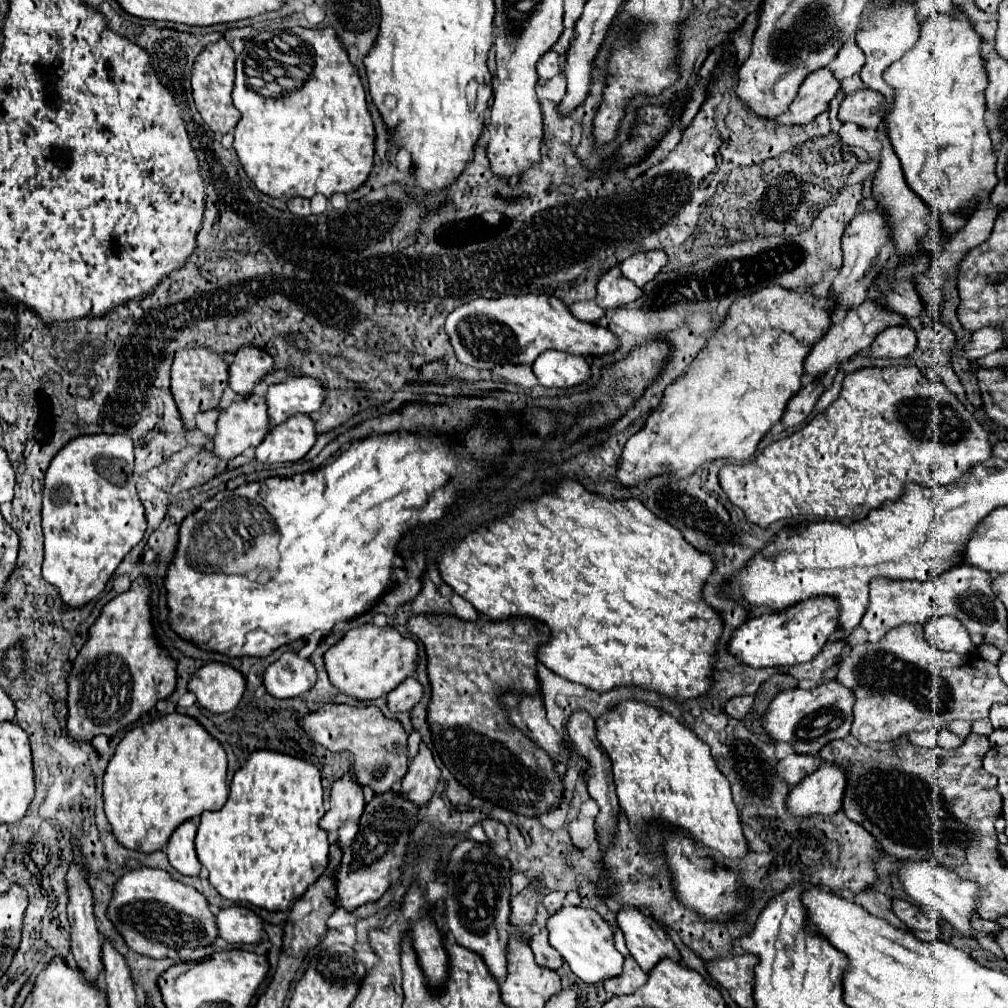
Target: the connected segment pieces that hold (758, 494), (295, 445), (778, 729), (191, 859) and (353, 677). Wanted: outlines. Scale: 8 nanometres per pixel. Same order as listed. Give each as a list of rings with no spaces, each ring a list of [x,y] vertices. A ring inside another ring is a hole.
[[[899,365],[899,367],[883,367],[883,369],[881,367],[863,367],[863,369],[857,369],[857,371],[853,371],[853,373],[849,373],[845,377],[841,395],[837,397],[837,401],[833,401],[827,407],[827,413],[823,411],[823,413],[815,415],[801,431],[797,431],[797,433],[793,433],[793,435],[789,435],[785,439],[773,441],[769,447],[763,449],[761,455],[757,455],[749,463],[723,465],[721,471],[719,471],[719,485],[725,491],[727,499],[733,505],[737,505],[751,523],[757,523],[759,527],[769,527],[773,521],[787,519],[787,517],[797,517],[797,515],[815,517],[815,519],[829,519],[829,521],[861,521],[865,513],[869,513],[871,509],[881,507],[885,501],[897,501],[903,495],[907,483],[917,483],[917,485],[937,489],[937,487],[955,483],[975,463],[981,463],[981,461],[985,461],[989,457],[991,457],[989,433],[983,431],[981,423],[975,421],[975,417],[963,407],[963,403],[943,383],[929,381],[927,377],[921,375],[921,371],[917,367],[903,367],[903,365]]]
[[[299,413],[265,435],[263,443],[255,449],[255,459],[261,463],[295,463],[305,457],[315,439],[317,433],[311,417]]]
[[[837,681],[815,687],[811,691],[781,691],[763,715],[763,729],[773,743],[791,743],[795,753],[813,755],[833,739],[849,735],[853,721],[853,693],[845,691]]]
[[[171,713],[149,725],[131,729],[121,739],[103,775],[103,803],[105,803],[105,817],[111,825],[111,833],[115,835],[119,845],[141,853],[161,851],[167,845],[165,853],[175,871],[179,871],[181,875],[199,875],[201,863],[193,851],[197,825],[191,819],[199,817],[203,811],[217,811],[227,801],[229,789],[225,783],[225,775],[227,775],[227,755],[221,743],[217,743],[195,719],[187,715]]]
[[[371,623],[355,627],[323,655],[323,661],[329,681],[349,697],[371,701],[391,691],[387,695],[387,707],[391,713],[413,709],[413,703],[417,703],[417,699],[421,699],[423,695],[421,683],[409,677],[415,673],[417,645],[413,639],[399,635],[393,627],[375,627]]]

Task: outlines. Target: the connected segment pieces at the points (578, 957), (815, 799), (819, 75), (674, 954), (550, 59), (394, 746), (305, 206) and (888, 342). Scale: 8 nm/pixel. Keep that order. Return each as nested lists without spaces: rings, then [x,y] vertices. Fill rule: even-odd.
[[[565,905],[561,911],[551,915],[549,923],[549,943],[561,953],[569,969],[587,985],[611,979],[623,971],[623,955],[613,945],[613,929],[597,915],[593,909]]]
[[[823,763],[823,769],[807,775],[787,797],[787,809],[795,817],[833,815],[841,809],[845,791],[845,773],[833,763]]]
[[[831,69],[813,71],[799,87],[797,99],[789,105],[789,109],[777,117],[779,123],[811,123],[819,113],[829,109],[831,99],[841,89],[839,79],[833,77]]]
[[[621,907],[617,913],[617,923],[625,935],[633,959],[645,973],[649,973],[661,959],[681,963],[681,953],[671,937],[667,937],[665,927],[661,927],[655,919],[649,919],[635,907]]]
[[[547,51],[539,63],[537,63],[537,73],[541,79],[551,79],[555,75],[559,75],[563,69],[561,69],[561,63],[559,63],[559,53],[557,51]]]
[[[325,705],[299,719],[307,737],[323,745],[331,753],[351,753],[353,777],[359,785],[367,785],[375,795],[389,791],[407,773],[407,733],[399,721],[387,719],[379,707],[351,707],[351,705]]]
[[[295,197],[295,199],[289,199],[287,201],[287,207],[291,213],[299,215],[299,217],[307,217],[311,213],[311,207],[309,207],[309,199],[301,199],[301,197]]]
[[[907,325],[903,327],[889,327],[877,335],[877,339],[871,345],[871,357],[883,357],[883,359],[897,359],[907,357],[915,351],[917,337],[915,331]]]

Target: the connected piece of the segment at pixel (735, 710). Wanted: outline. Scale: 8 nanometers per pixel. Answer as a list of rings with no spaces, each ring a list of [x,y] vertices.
[[[739,695],[725,703],[725,713],[733,719],[743,719],[745,713],[751,709],[751,705],[753,705],[753,695]]]

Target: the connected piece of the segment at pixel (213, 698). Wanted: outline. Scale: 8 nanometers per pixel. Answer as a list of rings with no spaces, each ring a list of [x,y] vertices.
[[[207,663],[195,671],[187,687],[205,711],[227,713],[237,707],[245,691],[245,677],[225,663]]]

